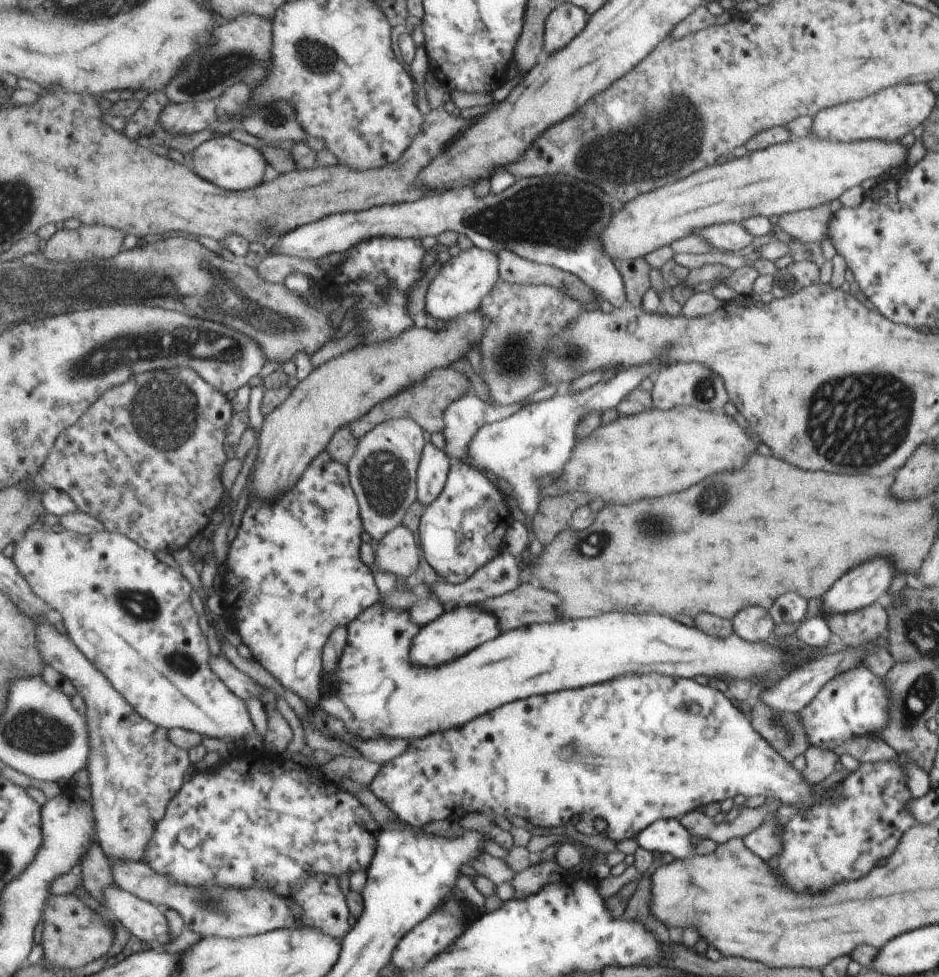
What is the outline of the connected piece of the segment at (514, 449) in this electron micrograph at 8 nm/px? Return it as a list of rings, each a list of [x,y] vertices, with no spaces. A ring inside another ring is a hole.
[[[658,356],[653,358],[653,362],[647,360],[643,364],[637,364],[638,367],[622,368],[613,376],[607,376],[581,392],[560,390],[546,400],[523,405],[521,410],[511,416],[481,426],[471,438],[471,444],[467,446],[469,450],[463,463],[477,468],[483,474],[489,472],[495,478],[503,478],[509,484],[517,508],[523,512],[525,521],[531,522],[541,502],[541,478],[557,474],[568,464],[575,446],[575,428],[579,420],[591,412],[603,414],[605,410],[616,408],[621,403],[621,398],[629,395],[629,390],[637,389],[643,378],[652,378],[665,364]]]

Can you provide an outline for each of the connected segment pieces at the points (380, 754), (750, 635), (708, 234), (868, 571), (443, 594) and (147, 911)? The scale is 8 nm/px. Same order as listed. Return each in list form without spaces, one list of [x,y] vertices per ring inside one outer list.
[[[353,738],[353,748],[369,762],[386,763],[395,760],[409,746],[406,740],[387,740],[387,738]]]
[[[760,606],[743,608],[741,616],[733,616],[730,621],[732,632],[747,642],[767,640],[774,626],[767,609]]]
[[[741,223],[714,224],[692,234],[696,235],[697,233],[701,238],[709,240],[714,251],[717,252],[738,254],[747,253],[750,250],[752,236]]]
[[[875,556],[875,558],[865,560],[865,564],[859,564],[857,568],[852,568],[847,574],[837,579],[829,587],[828,592],[825,592],[825,595],[819,596],[821,604],[817,617],[826,621],[829,616],[833,616],[835,613],[845,614],[853,612],[871,603],[875,603],[877,598],[881,598],[887,592],[887,588],[891,584],[891,578],[893,578],[893,566],[887,560],[887,556]]]
[[[501,550],[495,558],[491,558],[489,562],[485,562],[481,568],[478,568],[465,582],[461,584],[451,584],[443,579],[438,579],[432,583],[431,596],[442,604],[453,602],[456,606],[466,606],[467,604],[479,605],[486,600],[495,598],[506,592],[515,590],[519,584],[520,570],[517,568],[517,560],[507,554],[507,551]]]
[[[119,885],[109,886],[105,890],[105,902],[111,916],[141,941],[157,942],[160,945],[169,942],[169,922],[162,908],[137,898]]]

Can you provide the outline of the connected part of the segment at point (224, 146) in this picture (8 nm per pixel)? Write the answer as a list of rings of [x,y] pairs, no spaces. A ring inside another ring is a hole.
[[[213,137],[200,144],[192,157],[192,169],[204,179],[230,191],[248,191],[257,188],[271,177],[271,168],[265,156],[249,145],[228,137]]]

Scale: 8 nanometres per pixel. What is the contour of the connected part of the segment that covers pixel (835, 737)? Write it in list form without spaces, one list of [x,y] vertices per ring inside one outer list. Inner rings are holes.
[[[857,666],[823,684],[813,700],[799,711],[799,720],[803,722],[803,732],[811,747],[829,751],[857,736],[871,735],[887,728],[889,700],[889,688],[885,688],[883,680],[865,666]]]

